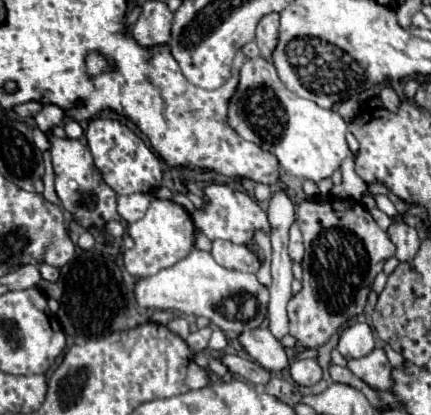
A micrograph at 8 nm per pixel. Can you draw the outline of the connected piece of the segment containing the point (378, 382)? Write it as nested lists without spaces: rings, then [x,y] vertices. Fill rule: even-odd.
[[[376,346],[368,356],[358,360],[348,360],[348,370],[364,380],[374,390],[388,390],[390,388],[390,372],[392,366],[380,346]]]

